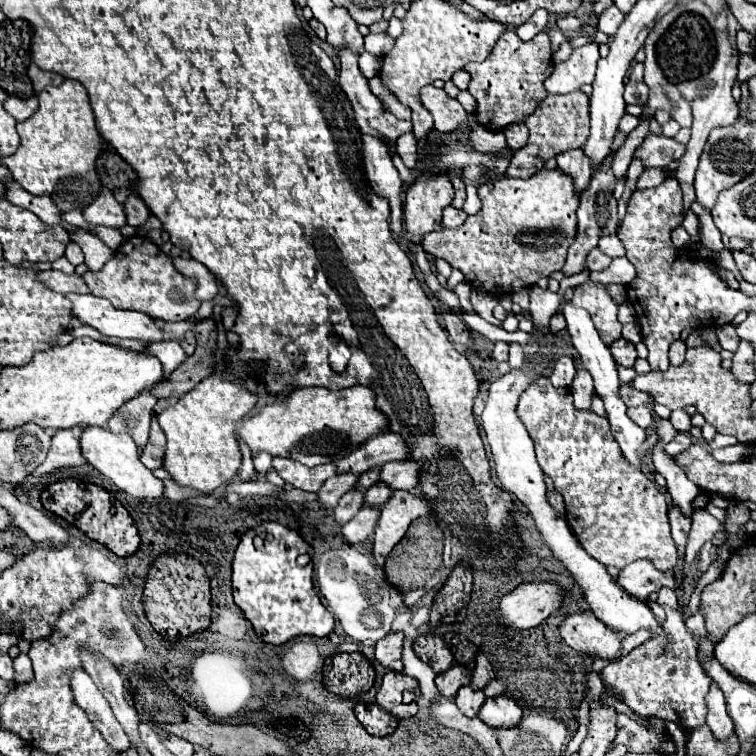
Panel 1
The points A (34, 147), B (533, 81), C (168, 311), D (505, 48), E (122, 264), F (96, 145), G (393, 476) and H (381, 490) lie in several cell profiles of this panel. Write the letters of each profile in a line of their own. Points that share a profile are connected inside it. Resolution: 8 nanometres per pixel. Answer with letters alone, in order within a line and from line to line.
A F
B D
C E
G
H

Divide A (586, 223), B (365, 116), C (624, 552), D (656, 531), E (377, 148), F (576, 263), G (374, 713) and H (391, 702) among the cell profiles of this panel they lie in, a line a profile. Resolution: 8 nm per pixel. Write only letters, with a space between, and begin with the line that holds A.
A F
B
C D
E
G
H

